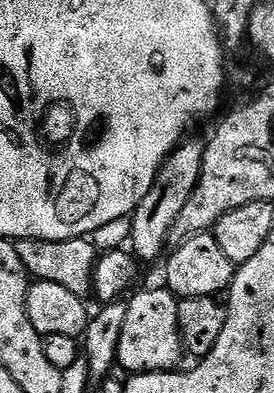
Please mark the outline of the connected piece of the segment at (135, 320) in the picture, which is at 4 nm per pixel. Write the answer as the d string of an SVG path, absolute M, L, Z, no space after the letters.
M147 289L127 301L125 327L121 330L118 368L128 369L128 374L161 373L180 368L179 360L184 360L185 350L179 330L179 302L170 289Z

